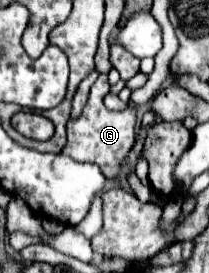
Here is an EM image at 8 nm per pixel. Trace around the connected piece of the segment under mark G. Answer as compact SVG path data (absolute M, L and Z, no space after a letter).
M100 75L96 83L90 89L88 103L82 111L82 115L76 121L68 123L68 141L66 147L62 149L64 155L70 155L76 161L88 161L96 163L102 171L104 177L112 179L118 175L122 163L126 161L132 145L134 145L134 123L136 123L136 109L128 107L122 113L112 113L104 107L102 99L108 93L108 77Z

